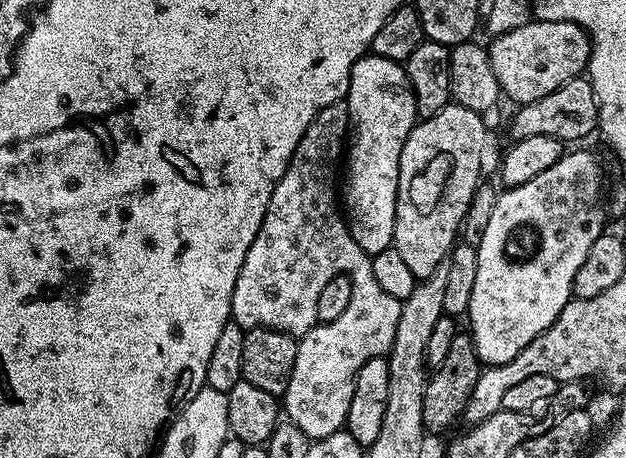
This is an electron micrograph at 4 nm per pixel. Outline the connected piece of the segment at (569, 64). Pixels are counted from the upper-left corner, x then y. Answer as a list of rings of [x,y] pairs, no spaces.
[[[535,18],[518,26],[518,30],[495,37],[491,43],[487,45],[490,66],[494,66],[501,93],[507,99],[509,96],[516,106],[538,102],[538,98],[554,94],[558,86],[577,79],[587,69],[592,53],[592,40],[582,26]]]

